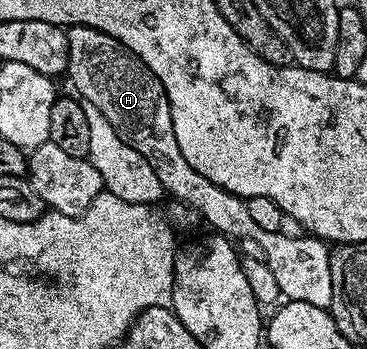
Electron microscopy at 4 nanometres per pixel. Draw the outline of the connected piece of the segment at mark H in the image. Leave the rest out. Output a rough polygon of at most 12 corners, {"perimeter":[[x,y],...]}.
{"perimeter":[[71,27],[68,79],[211,232],[264,248],[287,300],[329,308],[331,248],[268,232],[194,174],[160,81],[124,44]]}

